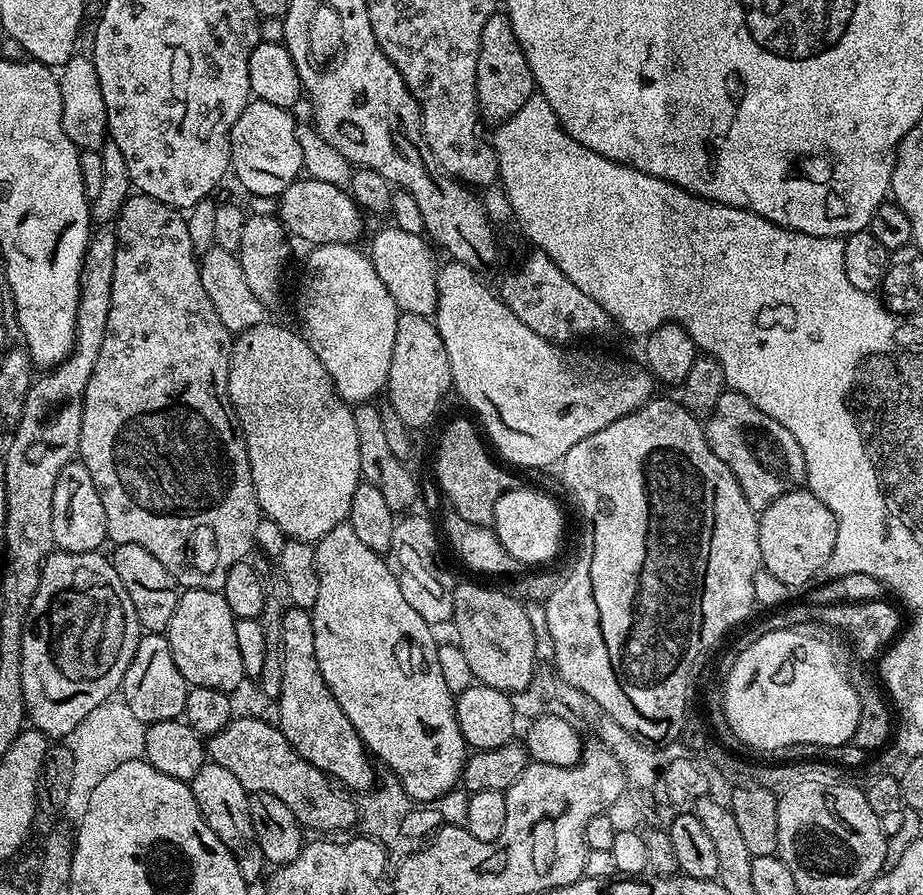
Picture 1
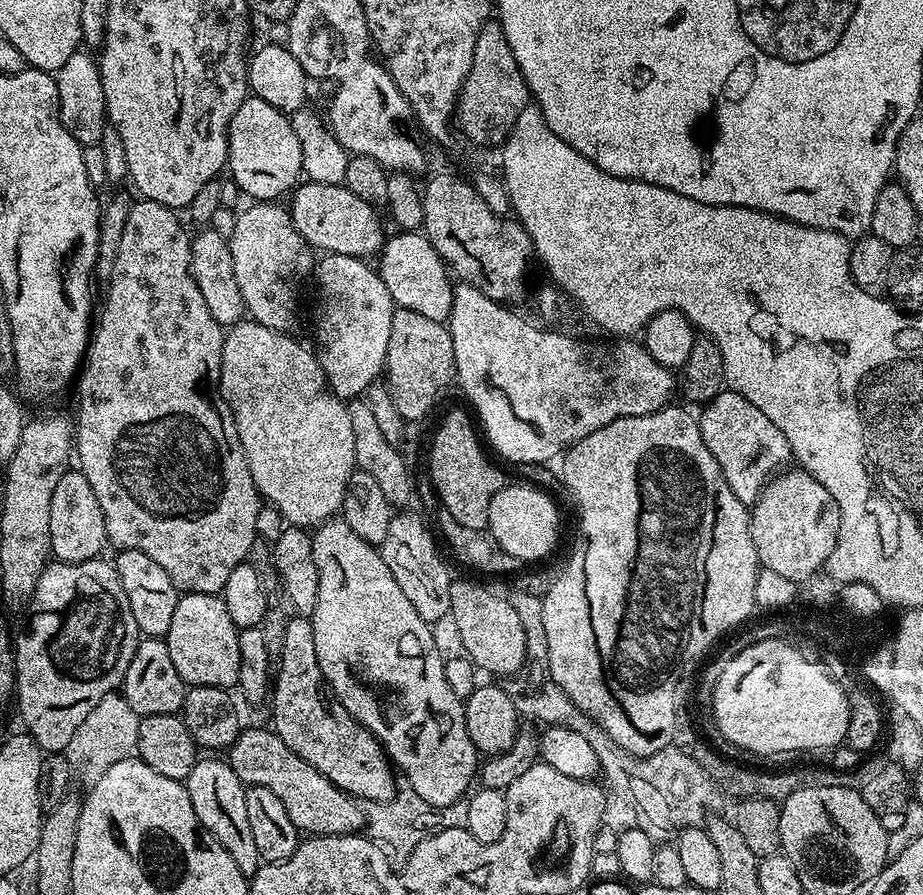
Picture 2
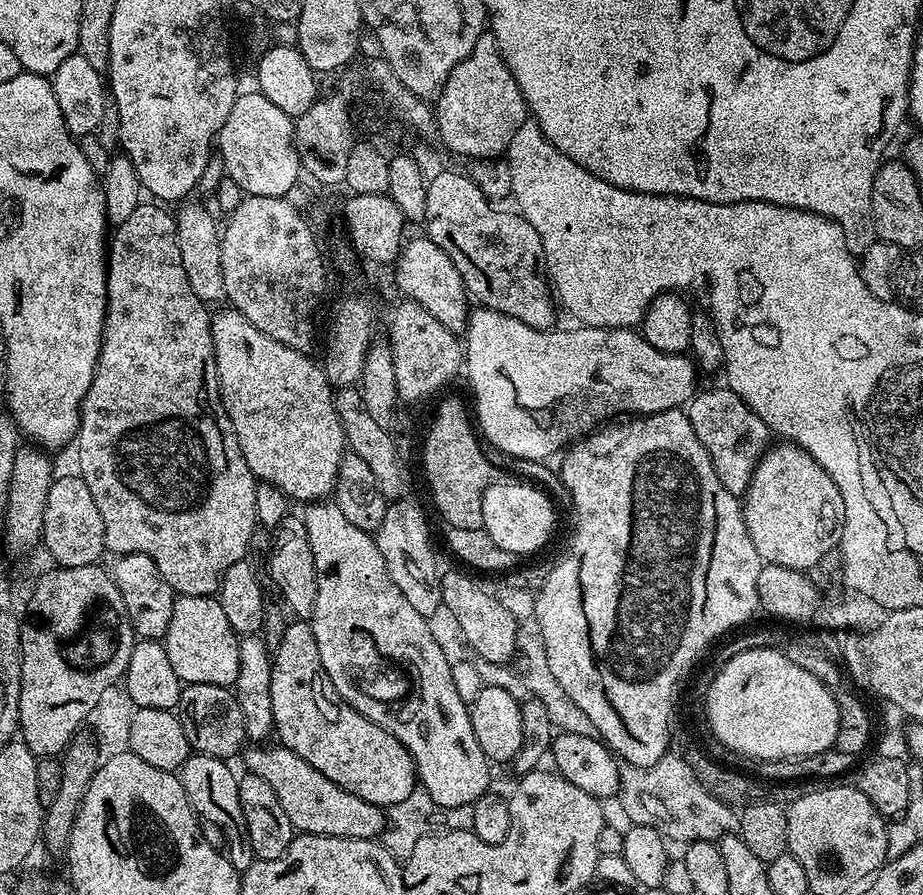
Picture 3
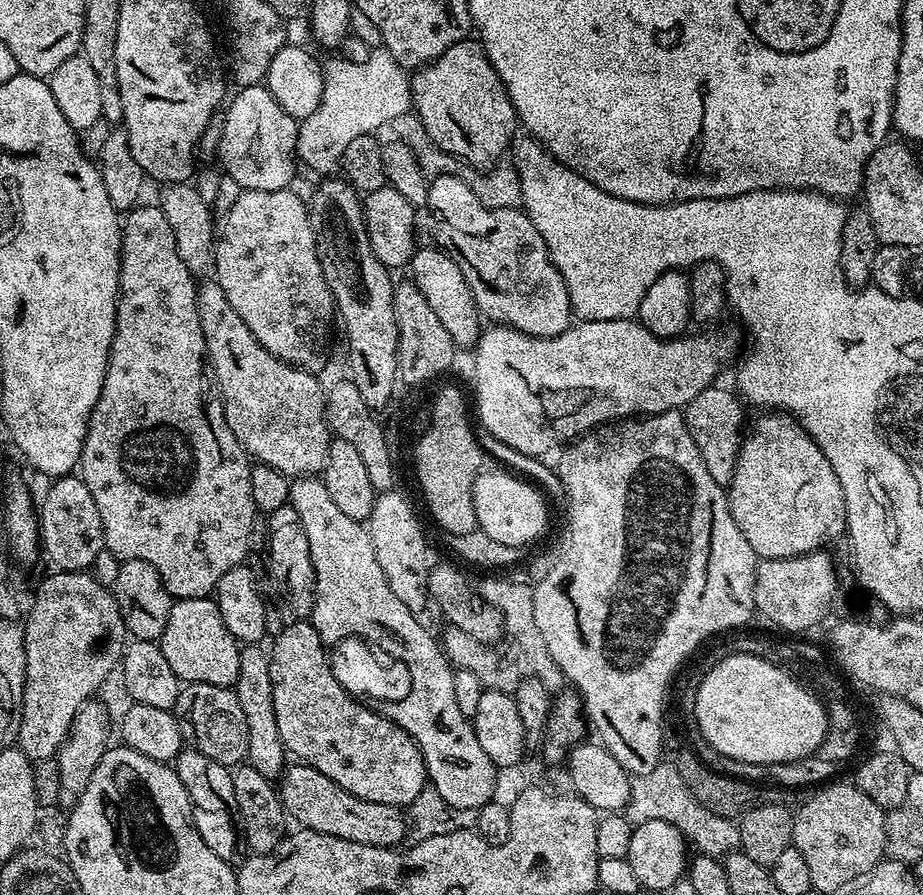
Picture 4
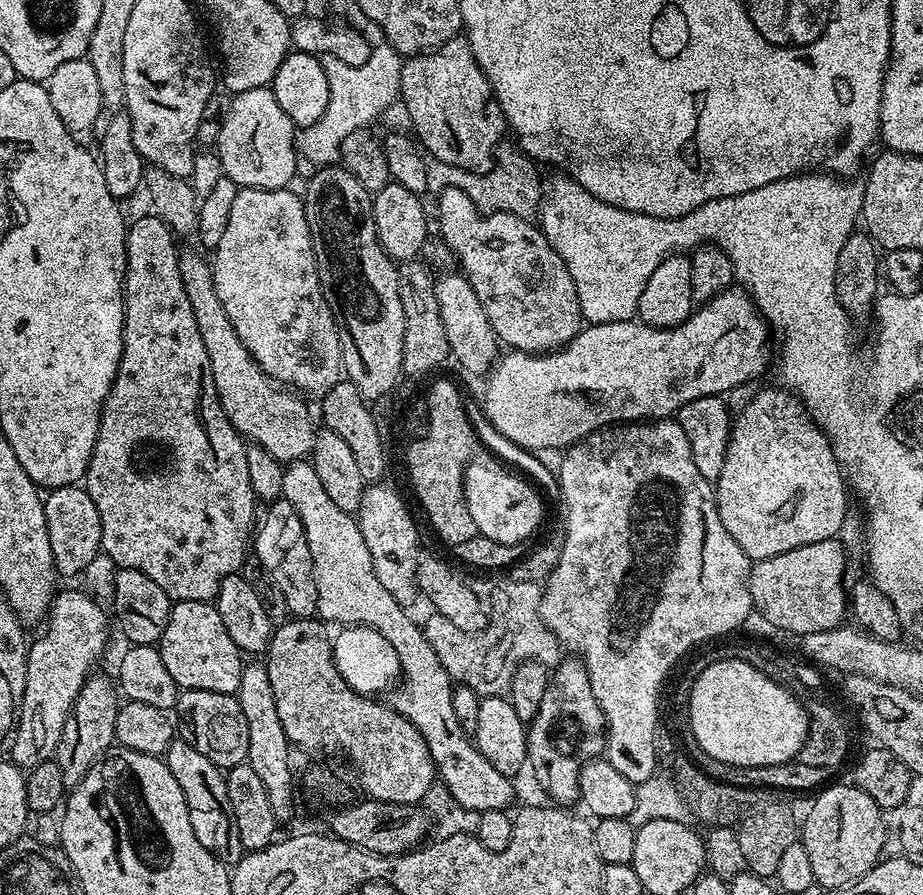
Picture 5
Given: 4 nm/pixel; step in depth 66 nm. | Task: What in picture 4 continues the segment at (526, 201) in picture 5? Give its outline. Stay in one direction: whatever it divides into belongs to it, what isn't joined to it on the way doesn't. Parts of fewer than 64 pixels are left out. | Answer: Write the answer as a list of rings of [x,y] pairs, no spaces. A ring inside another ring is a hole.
[[[408,111],[396,117],[396,132],[404,136],[404,144],[414,150],[414,158],[418,158],[418,166],[422,166],[424,175],[429,178],[437,176],[457,176],[466,182],[474,194],[478,194],[478,202],[487,208],[520,208],[520,175],[516,173],[515,167],[497,166],[491,170],[481,170],[470,166],[466,161],[459,160],[456,156],[446,154],[434,142],[422,126],[422,122],[417,118],[415,111]]]

